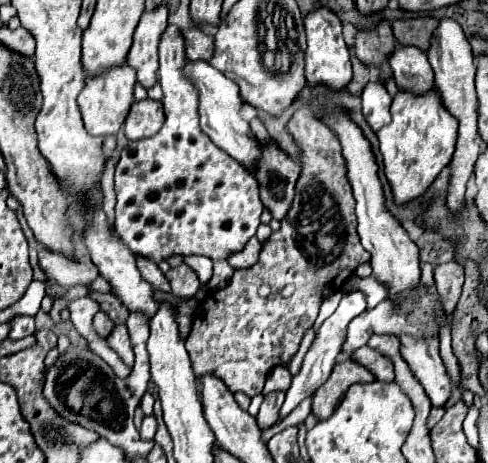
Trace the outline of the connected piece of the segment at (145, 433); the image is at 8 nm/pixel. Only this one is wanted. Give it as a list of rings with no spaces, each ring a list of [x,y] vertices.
[[[144,416],[142,420],[142,426],[140,426],[140,438],[144,440],[152,440],[154,434],[156,434],[156,428],[158,428],[158,422],[156,422],[156,416]]]

